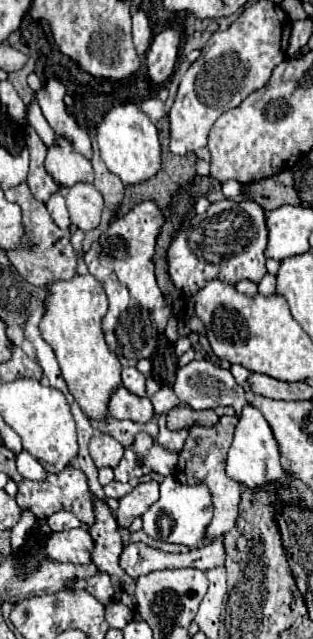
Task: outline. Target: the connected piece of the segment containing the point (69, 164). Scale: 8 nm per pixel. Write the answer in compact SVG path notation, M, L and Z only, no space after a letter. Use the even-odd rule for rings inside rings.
M62 136L58 138L58 144L54 148L48 148L46 170L58 184L66 188L70 188L76 182L88 182L88 184L94 182L94 168L90 160L80 156L72 148L72 144L68 144L68 140L64 140Z

